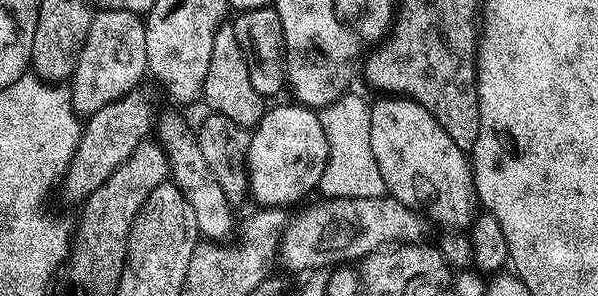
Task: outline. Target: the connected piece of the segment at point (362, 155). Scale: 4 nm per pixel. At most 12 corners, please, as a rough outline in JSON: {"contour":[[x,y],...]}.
{"contour":[[348,92],[318,111],[323,198],[382,198],[371,106]]}

